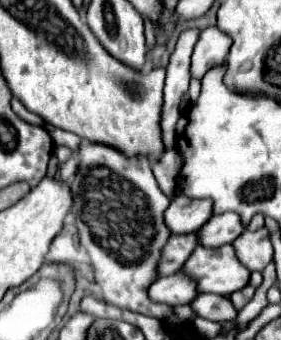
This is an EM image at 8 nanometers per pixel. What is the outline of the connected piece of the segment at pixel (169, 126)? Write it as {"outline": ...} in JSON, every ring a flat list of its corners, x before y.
{"outline":[[187,29,179,35,177,47,169,59,167,65,167,77,165,77,165,103,163,103,163,141,165,147,173,147,175,143,175,125,179,121,179,103,181,97,189,91,189,67,191,67,191,53,199,39,199,29]]}

